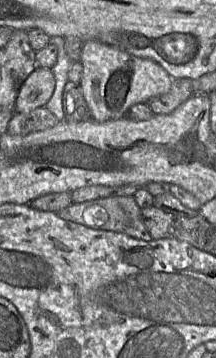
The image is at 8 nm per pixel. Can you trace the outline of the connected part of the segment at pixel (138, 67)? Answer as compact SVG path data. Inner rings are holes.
M97 40L84 42L79 62L83 66L79 86L91 119L97 122L120 119L132 105L163 95L172 85L173 78L157 62L130 55Z

